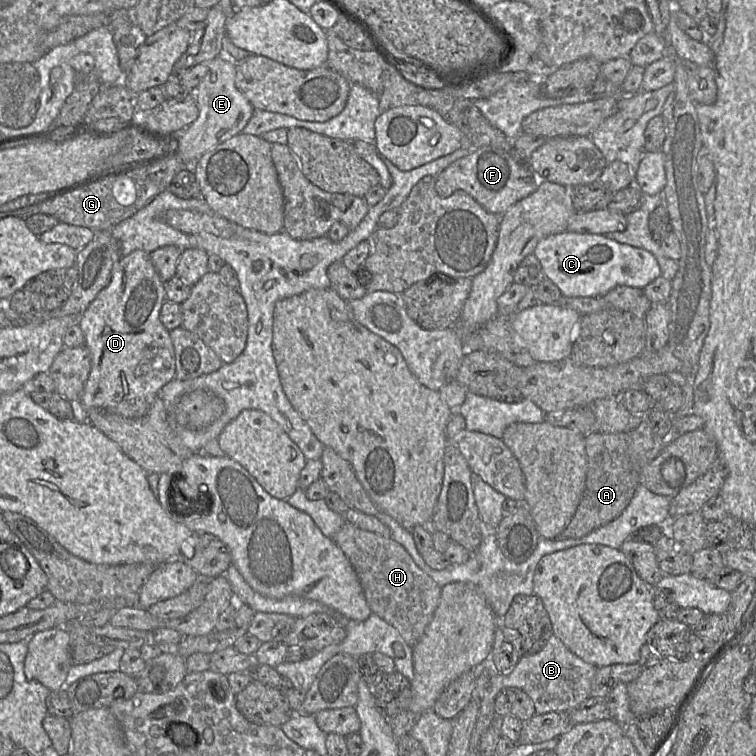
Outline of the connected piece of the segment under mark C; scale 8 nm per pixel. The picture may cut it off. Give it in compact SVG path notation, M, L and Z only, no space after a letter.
M565 231L542 239L533 254L539 260L544 277L550 279L566 298L602 297L617 286L644 289L660 276L660 268L655 257L647 250L620 244L604 235L579 234Z

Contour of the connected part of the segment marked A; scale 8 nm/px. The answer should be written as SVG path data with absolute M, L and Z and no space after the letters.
M646 415L633 430L614 434L592 432L585 437L586 485L572 520L559 537L562 539L582 538L616 519L628 506L640 484L642 468L662 451L667 441L653 433Z

